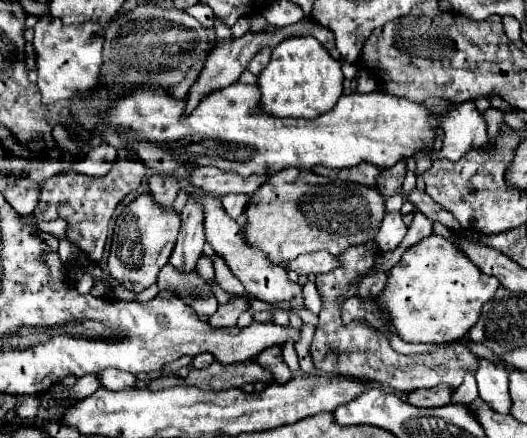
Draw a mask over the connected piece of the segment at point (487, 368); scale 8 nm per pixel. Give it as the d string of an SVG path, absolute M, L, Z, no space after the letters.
M481 358L481 366L475 374L479 396L499 414L509 414L511 394L509 394L509 374L503 366L497 366Z

